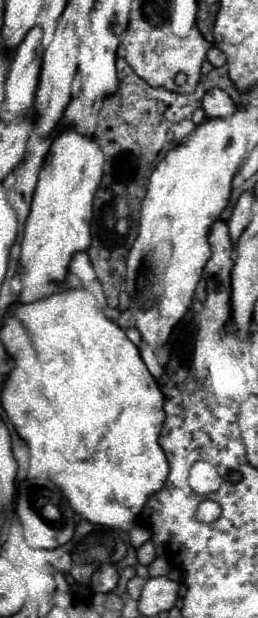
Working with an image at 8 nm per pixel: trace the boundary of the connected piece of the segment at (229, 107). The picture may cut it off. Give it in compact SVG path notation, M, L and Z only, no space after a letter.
M209 89L203 97L203 111L207 117L227 117L235 113L235 103L231 101L231 97L221 91L221 89Z

